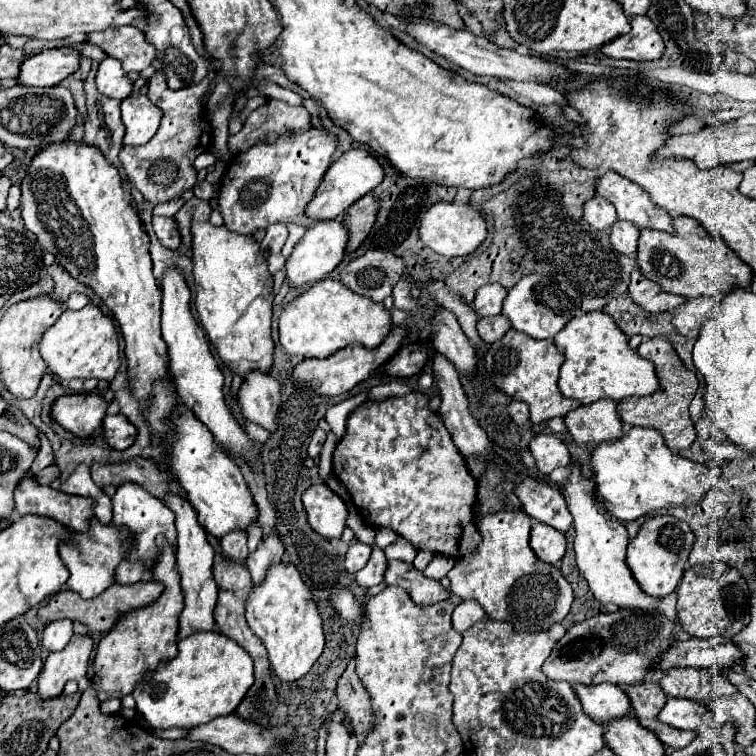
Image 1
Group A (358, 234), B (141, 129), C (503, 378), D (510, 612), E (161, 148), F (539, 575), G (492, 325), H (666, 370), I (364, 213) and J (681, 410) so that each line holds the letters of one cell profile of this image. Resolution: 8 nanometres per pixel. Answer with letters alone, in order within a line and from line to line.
A I
B
C
D F
E
G
H J

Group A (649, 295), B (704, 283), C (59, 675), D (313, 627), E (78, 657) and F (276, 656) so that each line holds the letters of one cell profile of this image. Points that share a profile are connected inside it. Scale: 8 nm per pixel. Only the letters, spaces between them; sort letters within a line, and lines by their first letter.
A
B
C E
D F

